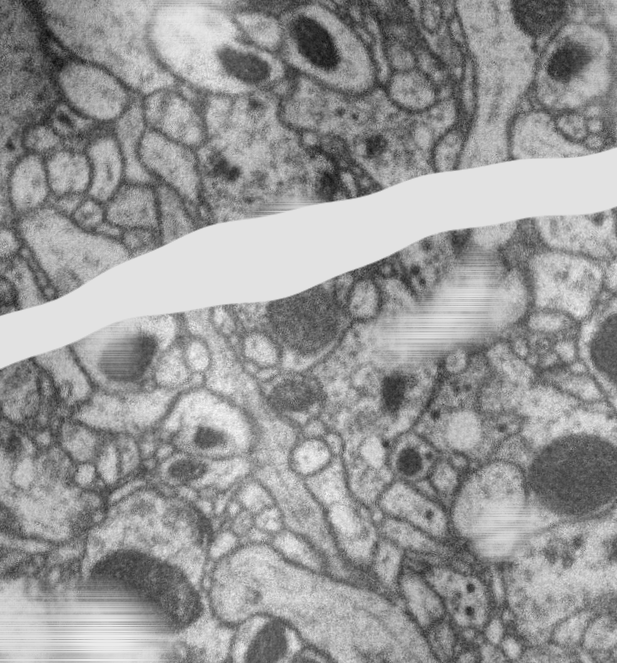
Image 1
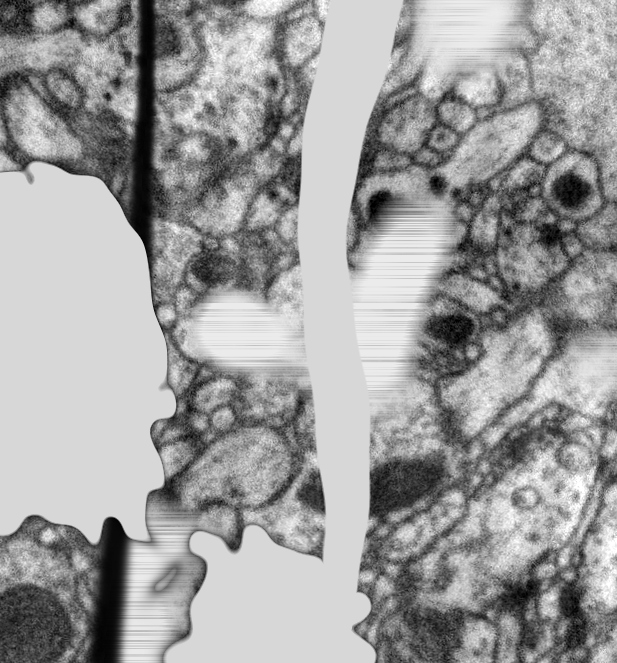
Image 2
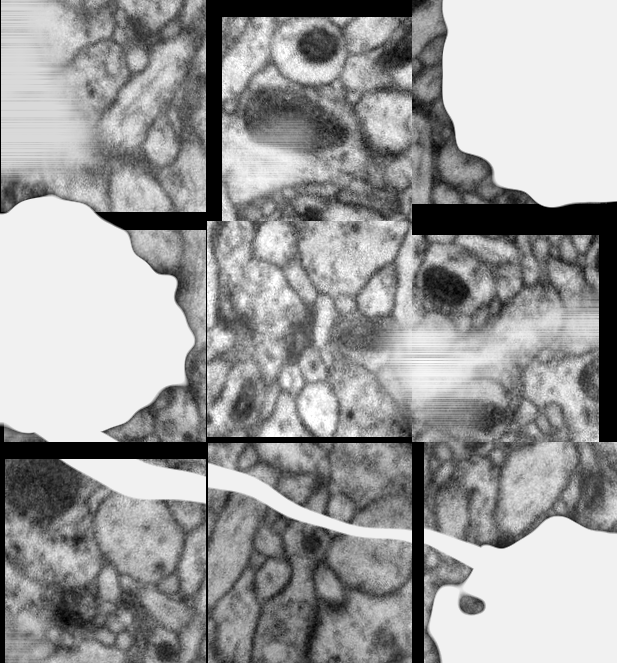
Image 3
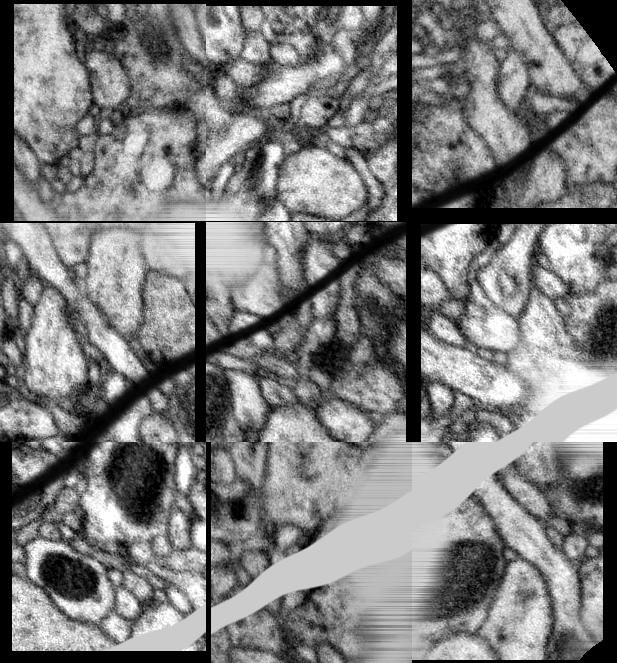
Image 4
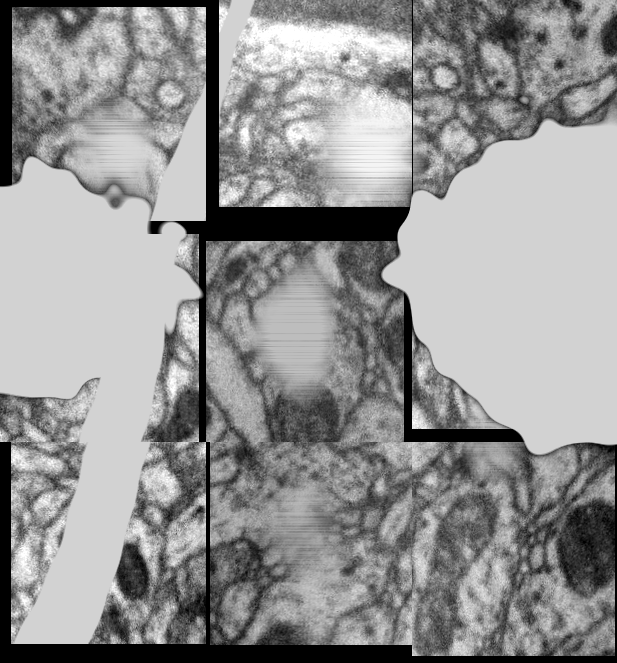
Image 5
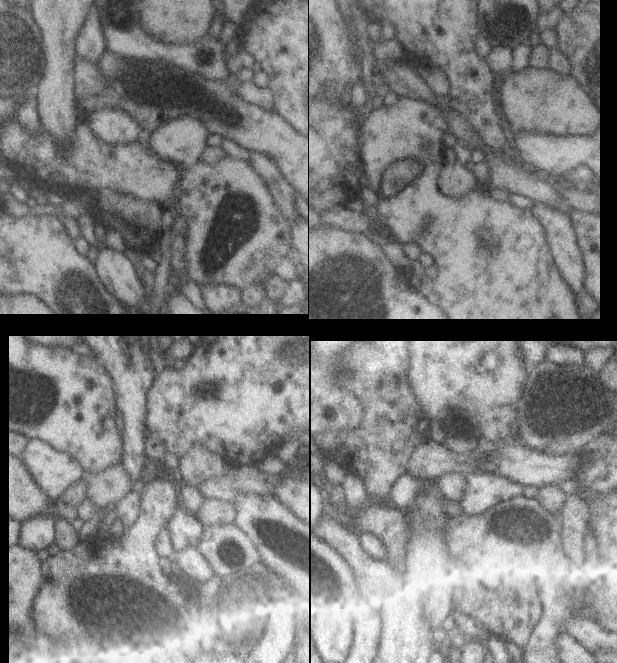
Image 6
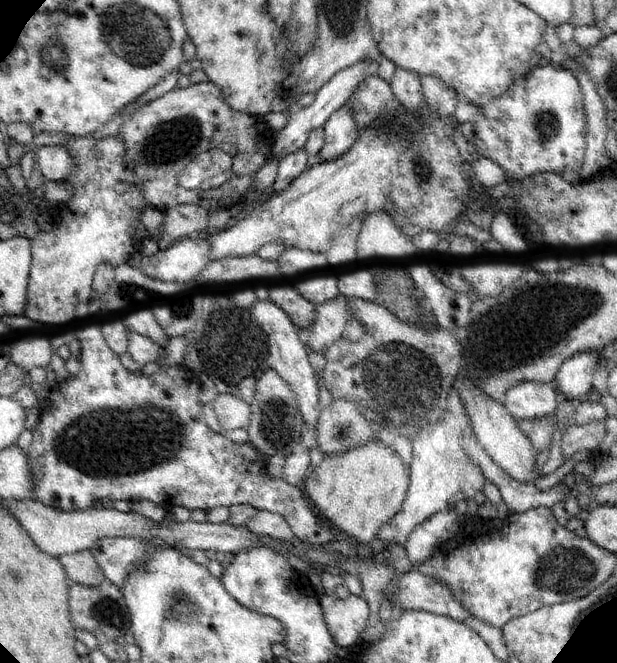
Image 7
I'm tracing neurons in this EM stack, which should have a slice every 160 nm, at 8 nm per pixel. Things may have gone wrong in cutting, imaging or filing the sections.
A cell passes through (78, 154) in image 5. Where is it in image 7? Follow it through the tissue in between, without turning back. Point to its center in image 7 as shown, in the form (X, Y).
(340, 135)

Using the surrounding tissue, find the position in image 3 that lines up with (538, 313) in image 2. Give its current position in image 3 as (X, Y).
(589, 387)

